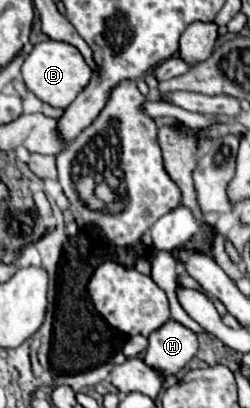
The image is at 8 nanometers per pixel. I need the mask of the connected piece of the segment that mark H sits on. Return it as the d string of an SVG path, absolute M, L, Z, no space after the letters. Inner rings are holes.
M176 320L166 322L148 336L144 362L162 370L166 376L182 370L198 352L198 336Z

